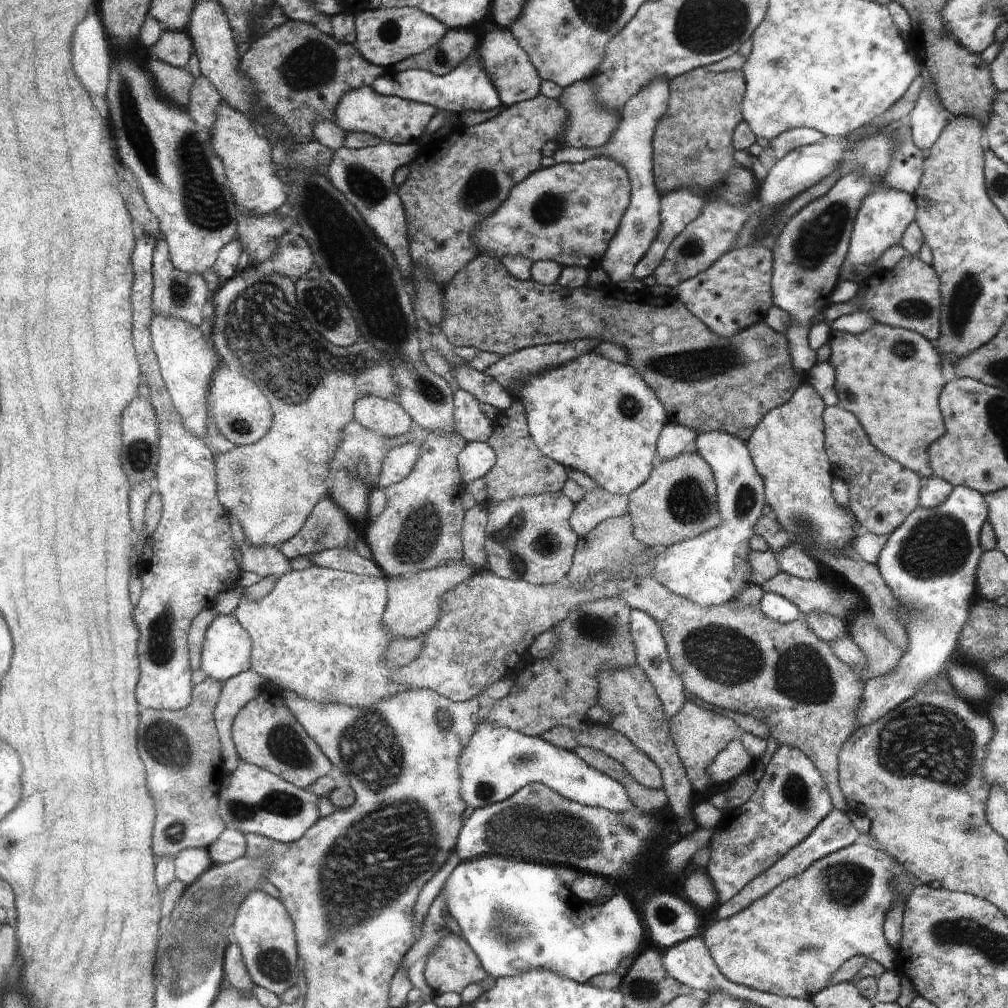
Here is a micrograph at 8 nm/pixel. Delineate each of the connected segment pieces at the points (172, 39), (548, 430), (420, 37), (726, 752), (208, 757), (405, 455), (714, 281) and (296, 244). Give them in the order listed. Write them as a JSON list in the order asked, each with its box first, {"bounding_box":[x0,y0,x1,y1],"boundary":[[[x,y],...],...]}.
[{"bounding_box":[147,31,192,68],"boundary":[[[163,31],[147,57],[155,57],[175,67],[186,68],[192,56],[192,42],[184,31]]]},{"bounding_box":[509,351,666,496],"boundary":[[[588,351],[555,368],[516,379],[509,391],[523,404],[531,437],[548,458],[585,472],[598,487],[615,495],[628,496],[648,480],[654,458],[658,455],[656,442],[666,426],[666,408],[632,366],[618,364],[606,356]]]},{"bounding_box":[354,7,446,68],"boundary":[[[414,7],[363,10],[355,16],[354,45],[368,62],[385,68],[434,46],[446,34],[446,24]]]},{"bounding_box":[707,736,755,785],"boundary":[[[738,736],[718,754],[707,768],[707,771],[714,785],[717,782],[722,784],[722,782],[734,780],[743,772],[752,770],[755,763],[751,754],[748,754],[748,751],[742,748],[742,742]]]},{"bounding_box":[140,674,229,857],"boundary":[[[202,674],[196,683],[192,693],[192,702],[186,709],[179,711],[169,710],[142,710],[140,712],[140,754],[144,754],[144,762],[148,762],[148,786],[152,786],[152,798],[156,798],[156,808],[160,810],[160,818],[156,818],[156,856],[174,857],[178,856],[184,849],[206,849],[221,836],[225,829],[223,820],[218,812],[218,794],[222,784],[225,782],[229,772],[222,757],[222,742],[218,735],[218,729],[214,723],[214,707],[220,696],[222,683],[211,676]]]},{"bounding_box":[379,438,422,489],"boundary":[[[417,438],[388,452],[379,474],[380,489],[404,480],[411,473],[419,460],[422,443],[422,439]]]},{"bounding_box":[672,245,773,337],"boundary":[[[736,245],[730,252],[716,260],[715,264],[695,277],[682,281],[672,288],[672,294],[684,303],[706,326],[721,337],[732,335],[745,329],[747,326],[764,320],[768,309],[773,306],[771,293],[771,276],[773,263],[773,250],[766,245]]]},{"bounding_box":[276,231,312,278],"boundary":[[[290,231],[283,236],[279,244],[280,254],[276,254],[276,272],[288,274],[290,278],[304,276],[312,264],[312,250],[302,234]]]}]

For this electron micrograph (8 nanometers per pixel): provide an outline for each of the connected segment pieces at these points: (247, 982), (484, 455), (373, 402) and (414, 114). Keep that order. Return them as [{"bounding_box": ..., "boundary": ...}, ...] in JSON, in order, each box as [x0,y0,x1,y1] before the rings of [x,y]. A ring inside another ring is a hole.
[{"bounding_box":[222,942,254,995],"boundary":[[[231,942],[225,950],[223,973],[222,986],[237,988],[243,995],[252,995],[254,984],[243,961],[241,950],[234,942]]]},{"bounding_box":[458,441,495,482],"boundary":[[[469,441],[458,456],[459,470],[464,480],[472,482],[483,478],[495,460],[495,452],[487,442]]]},{"bounding_box":[355,395,415,437],"boundary":[[[368,395],[355,402],[356,422],[384,437],[402,436],[415,428],[411,415],[395,399]]]},{"bounding_box":[334,86,437,145],"boundary":[[[371,86],[347,92],[335,108],[334,122],[347,133],[366,133],[383,141],[405,145],[419,142],[425,134],[429,120],[437,114],[437,108],[400,97],[379,95]]]}]

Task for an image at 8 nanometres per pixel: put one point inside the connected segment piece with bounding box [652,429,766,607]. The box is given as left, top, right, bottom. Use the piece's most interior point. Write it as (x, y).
(712, 569)

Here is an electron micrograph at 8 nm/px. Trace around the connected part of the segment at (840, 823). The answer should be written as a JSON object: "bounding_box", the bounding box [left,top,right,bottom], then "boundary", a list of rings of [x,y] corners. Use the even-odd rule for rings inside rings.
{"bounding_box":[716,808,860,919],"boundary":[[[833,808],[830,813],[827,814],[827,818],[804,840],[800,845],[796,845],[794,849],[791,849],[786,856],[776,861],[764,873],[760,873],[758,877],[750,882],[750,884],[744,886],[742,890],[735,897],[732,897],[730,901],[720,904],[716,914],[719,919],[725,919],[745,908],[748,908],[754,901],[758,901],[763,896],[766,896],[767,892],[775,889],[779,884],[782,884],[789,878],[802,874],[813,862],[818,859],[824,858],[841,848],[850,846],[855,842],[860,833],[854,828],[852,821],[848,818],[847,811],[841,811]]]}

